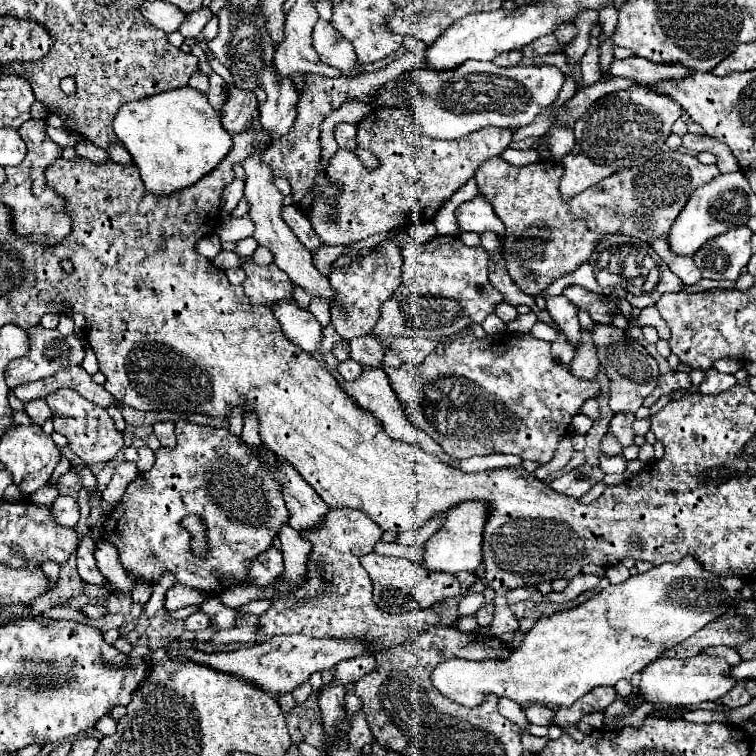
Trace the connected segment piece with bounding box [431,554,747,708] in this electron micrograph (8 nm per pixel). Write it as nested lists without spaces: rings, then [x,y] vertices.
[[[687,554],[679,564],[661,564],[661,566],[651,568],[651,570],[645,572],[645,574],[631,576],[631,578],[629,578],[627,582],[623,582],[623,584],[609,586],[609,588],[601,590],[599,594],[595,594],[593,598],[589,598],[585,604],[581,604],[581,606],[577,606],[577,608],[571,608],[571,610],[565,610],[565,612],[557,612],[557,614],[551,614],[551,616],[549,616],[549,614],[541,616],[541,618],[537,620],[537,624],[531,628],[531,632],[525,634],[525,640],[523,640],[521,648],[513,650],[513,652],[511,652],[511,658],[505,660],[505,662],[501,662],[501,660],[481,660],[481,662],[471,662],[471,660],[451,658],[451,660],[441,662],[441,664],[433,670],[431,680],[433,680],[433,686],[435,686],[435,688],[445,696],[445,698],[449,698],[449,700],[453,700],[453,702],[457,702],[457,704],[463,704],[463,706],[467,706],[467,708],[479,706],[479,704],[483,702],[485,694],[489,694],[489,692],[497,694],[499,698],[505,698],[505,696],[507,696],[507,698],[515,700],[517,704],[525,704],[525,702],[541,702],[541,704],[571,706],[577,698],[585,696],[585,694],[591,692],[595,686],[615,686],[615,682],[619,682],[619,680],[631,680],[631,676],[633,676],[635,672],[641,672],[647,664],[651,664],[653,660],[657,660],[665,650],[673,648],[675,644],[681,644],[683,640],[687,640],[689,636],[693,636],[697,630],[701,630],[703,626],[707,626],[709,622],[713,622],[715,618],[719,618],[719,616],[721,616],[729,606],[733,605],[731,596],[737,596],[736,594],[739,594],[739,590],[745,588],[745,584],[747,584],[747,582],[741,580],[741,578],[716,577],[715,574],[707,572],[707,570],[701,566],[701,562],[699,562],[693,554]]]

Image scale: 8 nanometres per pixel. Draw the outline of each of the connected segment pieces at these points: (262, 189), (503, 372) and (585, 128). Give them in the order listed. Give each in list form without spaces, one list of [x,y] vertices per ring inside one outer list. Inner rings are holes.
[[[253,154],[251,158],[247,158],[243,162],[243,168],[245,168],[245,174],[247,174],[247,180],[245,180],[245,196],[249,200],[249,216],[251,220],[255,222],[255,234],[253,238],[257,240],[259,246],[265,246],[271,250],[273,254],[273,262],[297,284],[301,286],[311,298],[325,298],[329,300],[329,306],[339,306],[343,310],[341,304],[337,304],[335,300],[335,290],[331,288],[327,276],[323,276],[315,264],[313,264],[313,258],[311,258],[311,252],[307,248],[303,248],[303,244],[299,244],[297,236],[291,232],[291,228],[285,224],[285,220],[281,218],[281,208],[283,208],[283,196],[279,194],[279,190],[273,186],[271,178],[271,170],[261,164],[261,154]]]
[[[515,332],[485,338],[475,338],[473,334],[461,336],[435,348],[421,366],[387,368],[385,372],[411,424],[429,434],[457,460],[487,454],[515,454],[523,460],[547,464],[557,450],[557,442],[567,436],[571,418],[581,412],[585,400],[601,396],[601,388],[595,380],[581,380],[573,376],[569,364],[555,362],[551,342]]]
[[[645,86],[607,94],[591,104],[591,108],[575,122],[575,148],[561,160],[565,174],[561,180],[563,198],[571,198],[605,176],[631,166],[637,158],[655,154],[671,134],[671,126],[683,114],[681,106],[663,94],[649,92]]]

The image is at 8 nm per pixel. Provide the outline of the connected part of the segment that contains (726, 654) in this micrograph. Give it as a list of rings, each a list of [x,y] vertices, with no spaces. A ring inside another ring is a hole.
[[[713,646],[713,648],[703,650],[703,654],[707,654],[707,652],[709,652],[709,656],[723,656],[731,666],[737,666],[743,662],[743,658],[739,656],[739,652],[733,646]]]

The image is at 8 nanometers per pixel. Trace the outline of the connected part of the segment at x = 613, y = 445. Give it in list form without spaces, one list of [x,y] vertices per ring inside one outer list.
[[[606,432],[601,441],[601,454],[605,454],[605,456],[617,456],[617,454],[621,454],[620,443],[617,439],[611,435],[609,432]]]

